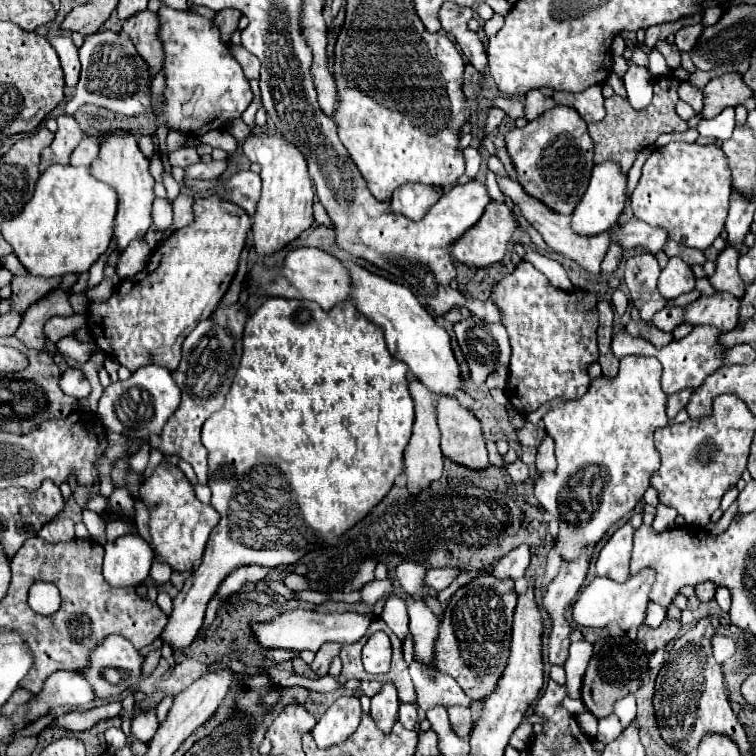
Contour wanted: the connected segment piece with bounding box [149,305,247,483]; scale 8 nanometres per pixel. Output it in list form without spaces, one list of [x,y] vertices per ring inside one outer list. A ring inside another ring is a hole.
[[[239,305],[217,309],[211,319],[203,325],[197,325],[193,333],[183,343],[183,359],[173,371],[175,383],[179,385],[183,397],[179,409],[169,417],[159,435],[149,437],[149,445],[161,449],[165,455],[179,455],[185,459],[197,473],[199,483],[207,481],[207,449],[201,443],[201,425],[207,417],[221,409],[225,393],[229,391],[239,359],[241,359],[241,335],[247,321],[247,311]]]

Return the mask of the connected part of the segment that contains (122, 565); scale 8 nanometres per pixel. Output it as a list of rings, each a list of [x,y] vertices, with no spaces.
[[[123,535],[105,545],[103,577],[113,587],[135,587],[149,577],[153,551],[139,535]]]

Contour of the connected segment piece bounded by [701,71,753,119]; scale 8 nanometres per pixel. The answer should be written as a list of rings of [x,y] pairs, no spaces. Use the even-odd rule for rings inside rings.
[[[737,71],[725,73],[721,77],[713,77],[703,89],[703,93],[705,93],[705,107],[701,115],[705,119],[719,115],[727,105],[735,107],[739,103],[745,103],[753,95],[753,91],[745,87],[745,81]]]

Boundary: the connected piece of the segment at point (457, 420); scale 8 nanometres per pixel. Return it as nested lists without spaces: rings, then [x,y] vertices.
[[[449,395],[437,397],[437,421],[439,421],[439,429],[441,429],[441,451],[445,457],[449,457],[465,467],[471,467],[471,469],[483,469],[489,465],[481,423],[475,415],[471,415],[471,411],[467,411],[459,403],[457,397],[449,397]]]

